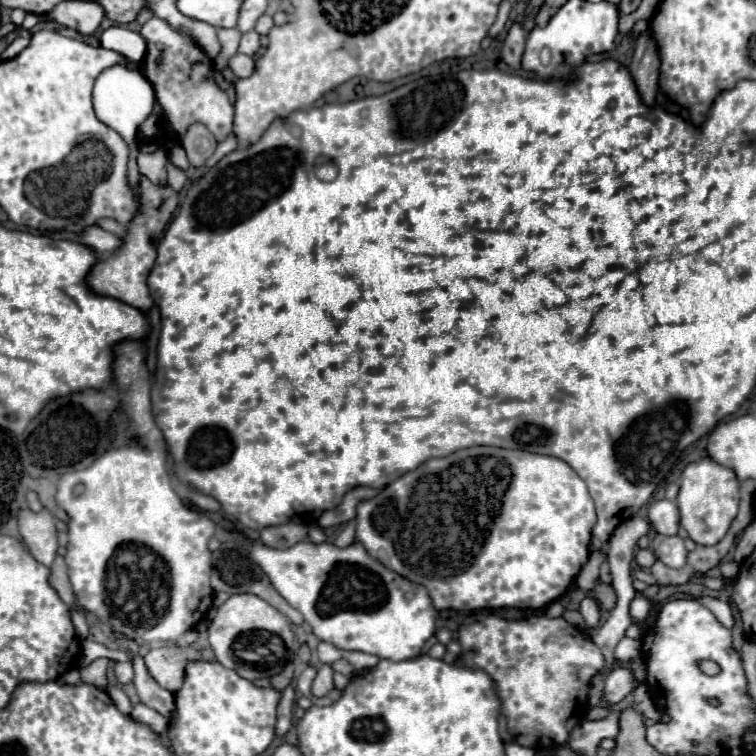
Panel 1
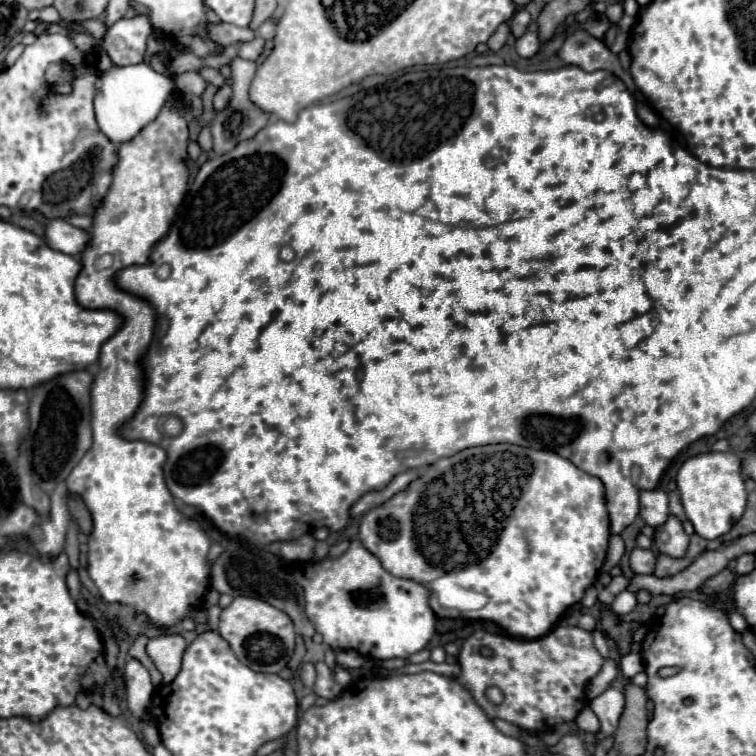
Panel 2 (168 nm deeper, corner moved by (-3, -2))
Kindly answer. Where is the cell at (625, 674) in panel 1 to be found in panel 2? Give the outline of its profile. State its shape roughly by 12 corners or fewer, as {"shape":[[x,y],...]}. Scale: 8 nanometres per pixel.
{"shape":[[619,683],[591,701],[601,723],[595,735],[615,733],[625,695]]}

